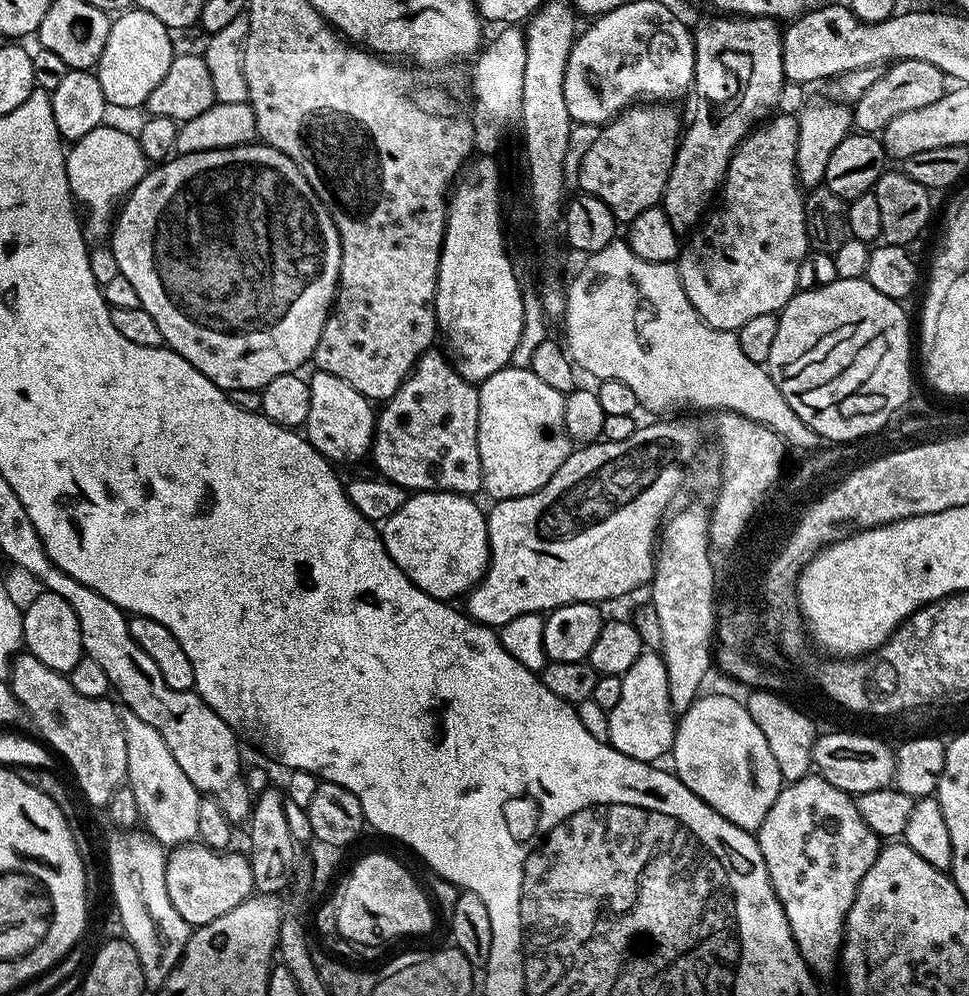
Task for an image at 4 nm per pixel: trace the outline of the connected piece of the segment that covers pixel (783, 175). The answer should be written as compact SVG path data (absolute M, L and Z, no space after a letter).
M781 114L773 115L754 127L730 158L714 207L681 247L675 265L682 290L686 290L690 306L694 306L696 313L711 328L737 333L746 322L750 322L750 318L758 318L758 314L780 313L798 291L798 270L810 251L804 213L806 196L796 179L799 129L800 121L795 115Z

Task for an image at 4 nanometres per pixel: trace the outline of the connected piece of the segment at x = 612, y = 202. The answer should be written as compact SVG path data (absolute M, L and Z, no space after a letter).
M637 102L625 108L597 131L600 133L597 134L596 141L585 150L584 157L580 160L579 191L594 198L602 198L602 202L610 206L617 222L630 222L638 218L642 210L657 207L661 203L682 135L680 116L672 107L668 102Z

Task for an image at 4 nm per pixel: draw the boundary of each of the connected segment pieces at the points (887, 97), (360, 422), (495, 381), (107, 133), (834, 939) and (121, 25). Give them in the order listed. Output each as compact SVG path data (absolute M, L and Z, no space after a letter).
M897 60L891 66L885 67L882 78L870 86L858 98L852 108L852 123L861 133L880 134L898 114L906 114L906 110L922 110L922 106L930 106L930 102L938 102L950 84L944 72L938 66L930 66L930 62L914 62L913 60Z
M319 370L313 373L308 380L310 414L303 427L308 441L329 462L335 462L337 465L360 460L363 456L365 459L372 451L372 436L376 433L377 413L374 411L373 401L358 394L358 390L350 386L350 382L342 382L342 378L334 378L334 374L326 374Z
M518 364L508 365L481 381L478 390L478 450L483 470L483 491L488 492L495 501L537 492L574 450L564 422L565 395L539 380L531 368Z
M101 126L90 130L90 134L75 141L67 149L64 158L72 199L77 205L84 204L88 211L88 221L85 219L82 227L84 241L89 249L99 248L105 243L110 234L110 217L117 211L122 198L127 197L150 170L150 162L140 149L139 139L133 133L131 136L120 128L108 127Z
M809 774L781 787L778 798L774 798L774 806L770 806L770 814L766 814L755 838L762 850L762 862L766 862L770 886L774 888L802 958L817 977L823 978L832 971L835 973L840 945L844 943L844 919L854 902L856 887L862 878L866 878L866 870L870 870L878 858L881 837L876 836L866 822L862 822L853 793L830 786L830 782L818 774Z
M135 6L121 12L112 20L106 46L94 69L106 102L115 108L136 108L147 105L150 94L158 87L158 82L166 78L174 55L173 33L154 14Z

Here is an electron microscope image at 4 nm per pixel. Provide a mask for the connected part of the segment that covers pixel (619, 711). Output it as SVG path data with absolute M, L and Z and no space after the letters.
M656 650L641 652L638 662L624 672L620 681L622 694L618 697L618 706L608 712L610 734L607 741L614 750L635 760L660 762L663 756L665 759L671 753L678 723L670 706L663 655Z

